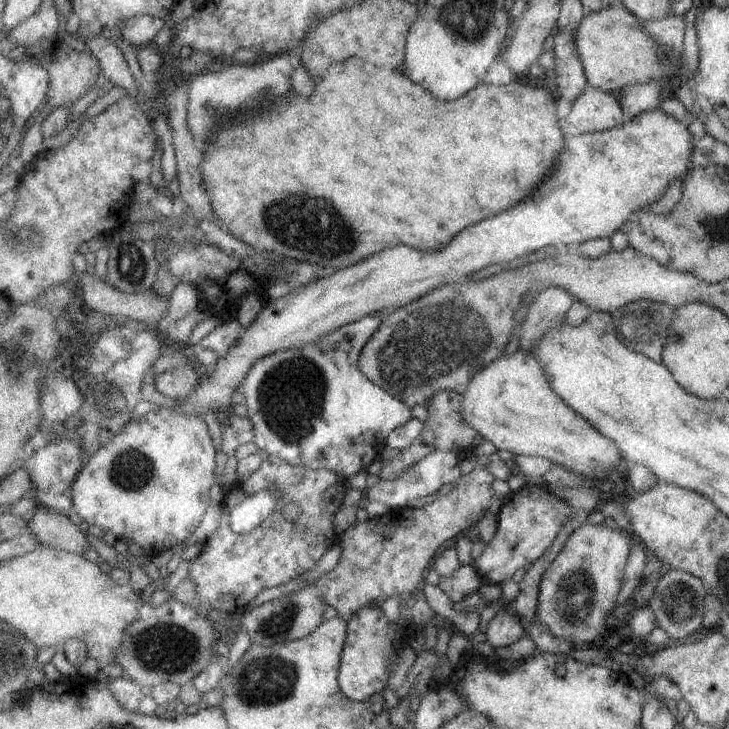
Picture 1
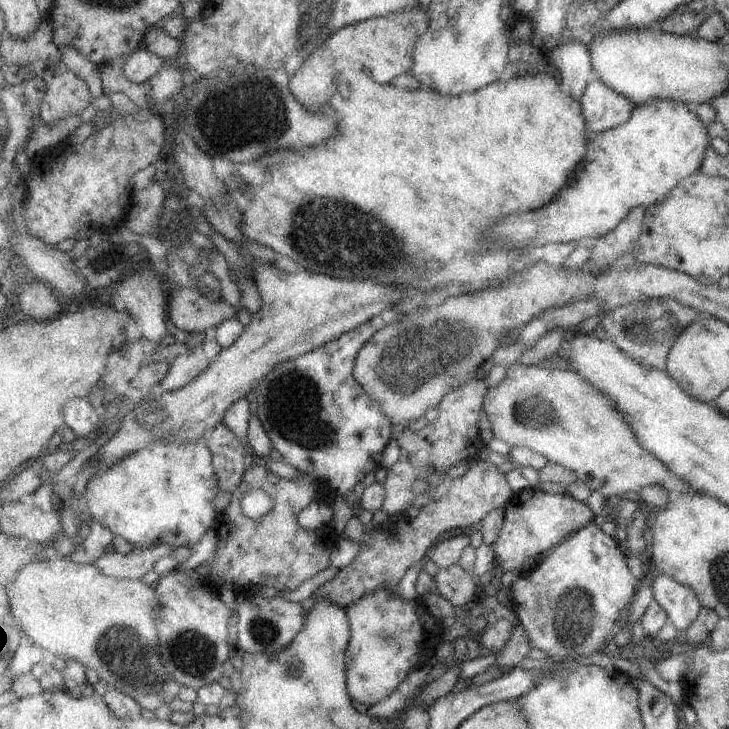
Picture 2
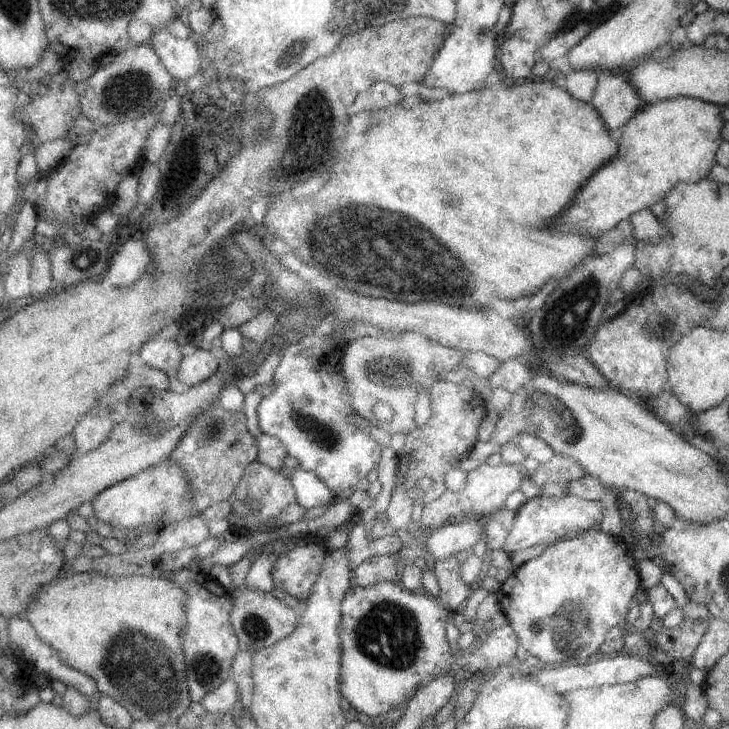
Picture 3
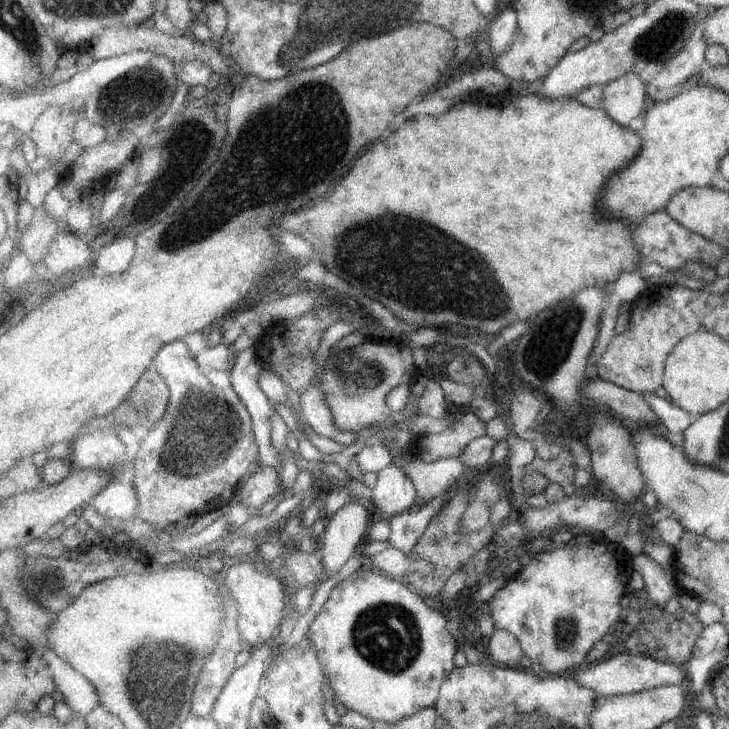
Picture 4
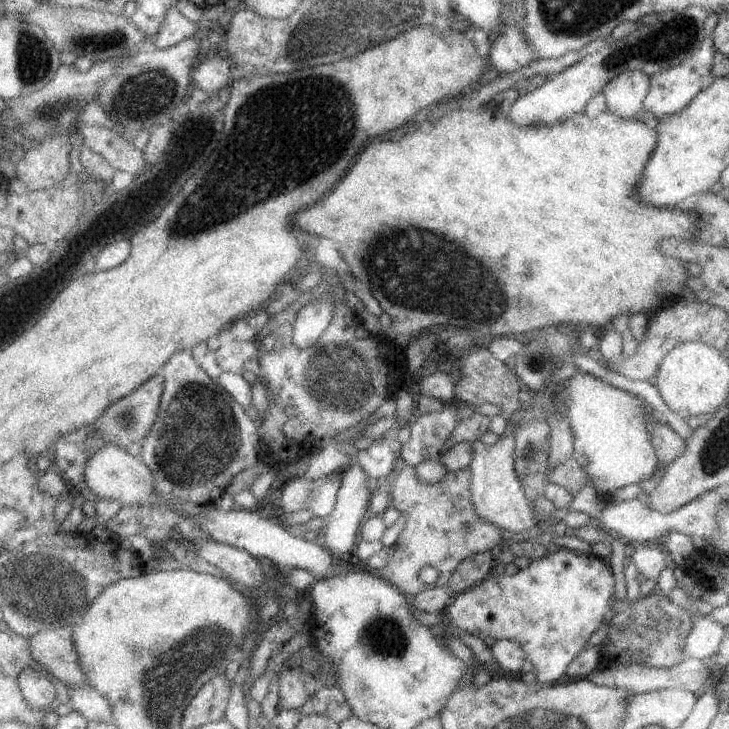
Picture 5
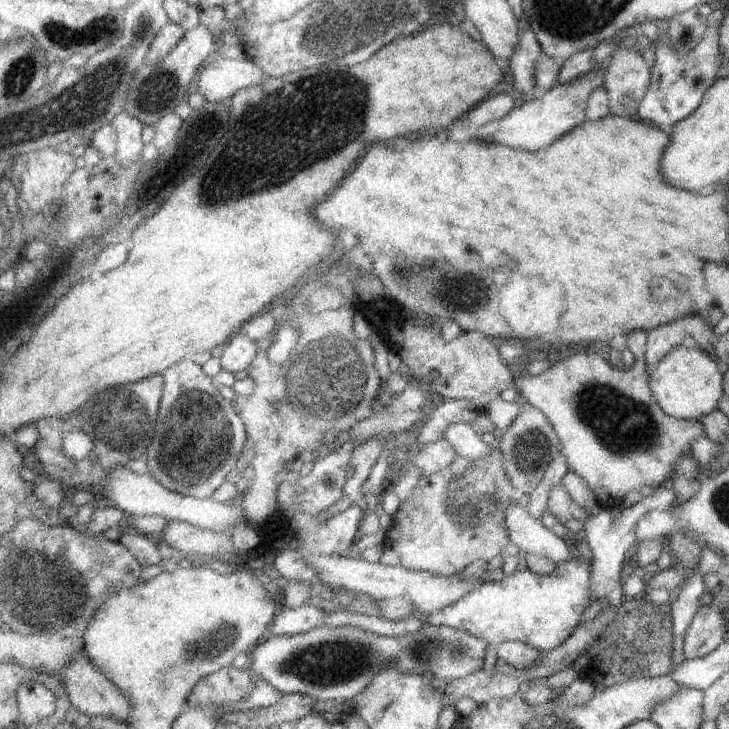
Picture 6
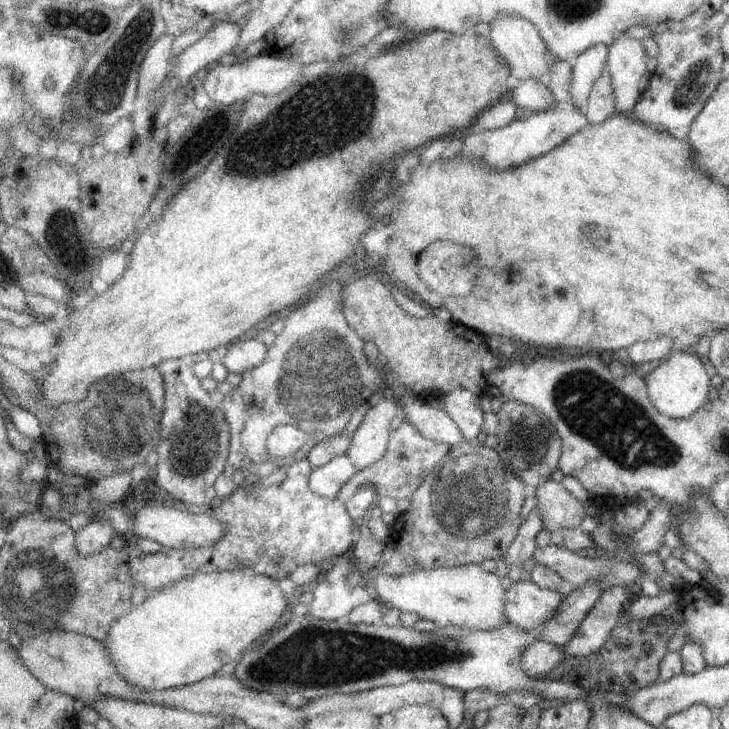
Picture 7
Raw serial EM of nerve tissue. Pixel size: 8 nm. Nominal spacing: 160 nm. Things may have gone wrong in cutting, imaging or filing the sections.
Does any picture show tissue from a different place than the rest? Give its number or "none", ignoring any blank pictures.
none

